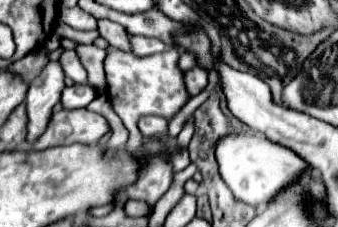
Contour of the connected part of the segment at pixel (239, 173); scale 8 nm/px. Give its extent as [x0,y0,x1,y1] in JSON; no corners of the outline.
[215,135,309,207]

